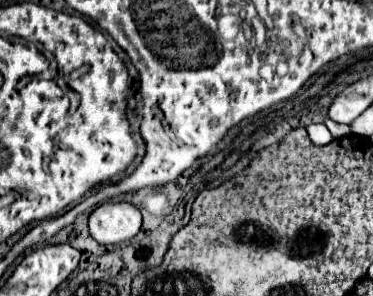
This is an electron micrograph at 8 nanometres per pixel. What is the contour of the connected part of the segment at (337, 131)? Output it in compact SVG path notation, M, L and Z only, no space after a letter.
M331 119L324 121L325 125L331 132L334 139L340 139L350 134L350 126L345 124L336 123Z

